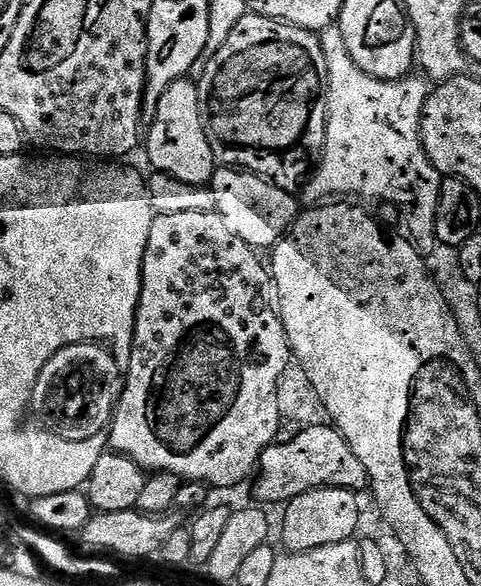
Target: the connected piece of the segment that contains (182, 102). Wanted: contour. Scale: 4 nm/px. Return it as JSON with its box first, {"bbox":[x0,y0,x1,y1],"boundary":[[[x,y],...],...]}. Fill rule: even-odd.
{"bbox":[146,77,218,187],"boundary":[[[185,77],[174,81],[166,93],[162,93],[156,113],[150,119],[152,128],[146,131],[146,147],[148,143],[148,159],[152,162],[153,172],[169,175],[186,185],[202,187],[211,184],[212,174],[218,169],[218,164],[202,125],[200,88],[190,80]]]}

